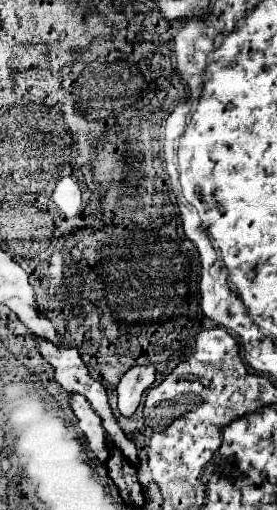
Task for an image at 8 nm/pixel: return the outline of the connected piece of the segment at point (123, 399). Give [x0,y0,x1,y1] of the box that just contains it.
[116,365,156,417]

